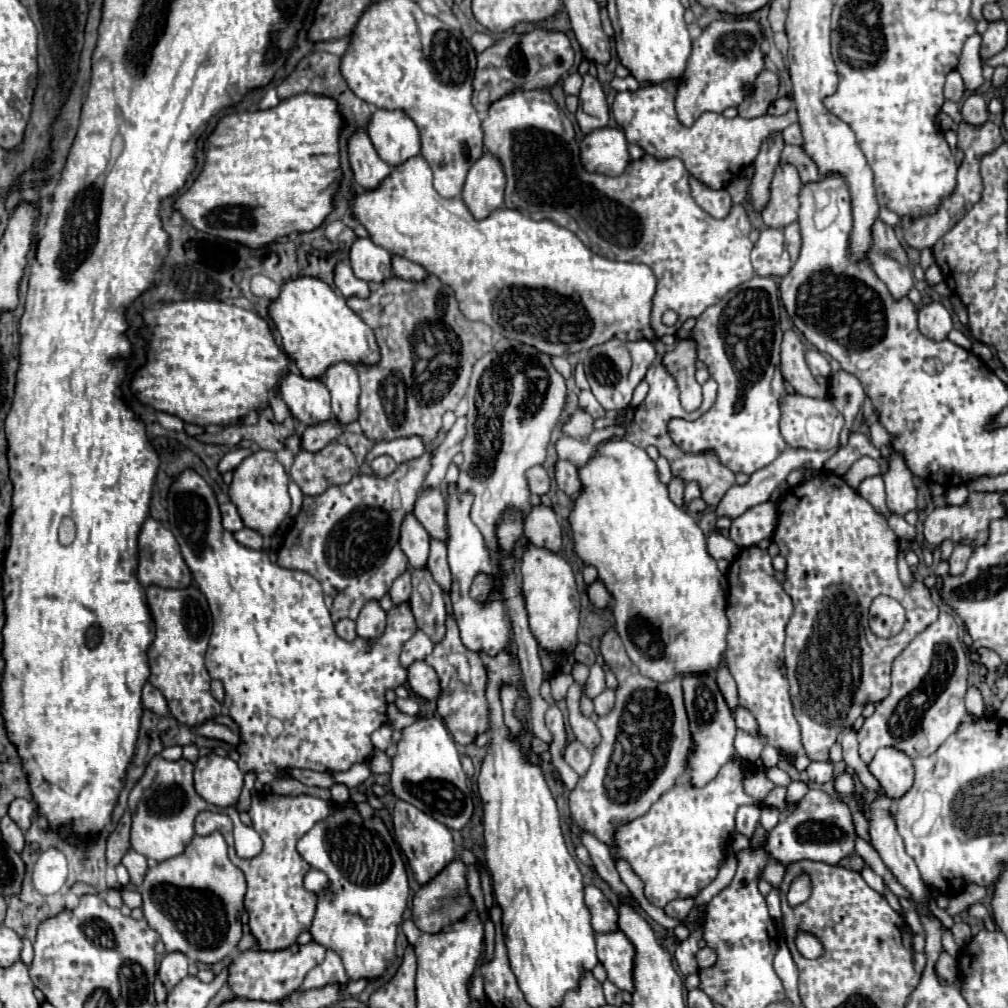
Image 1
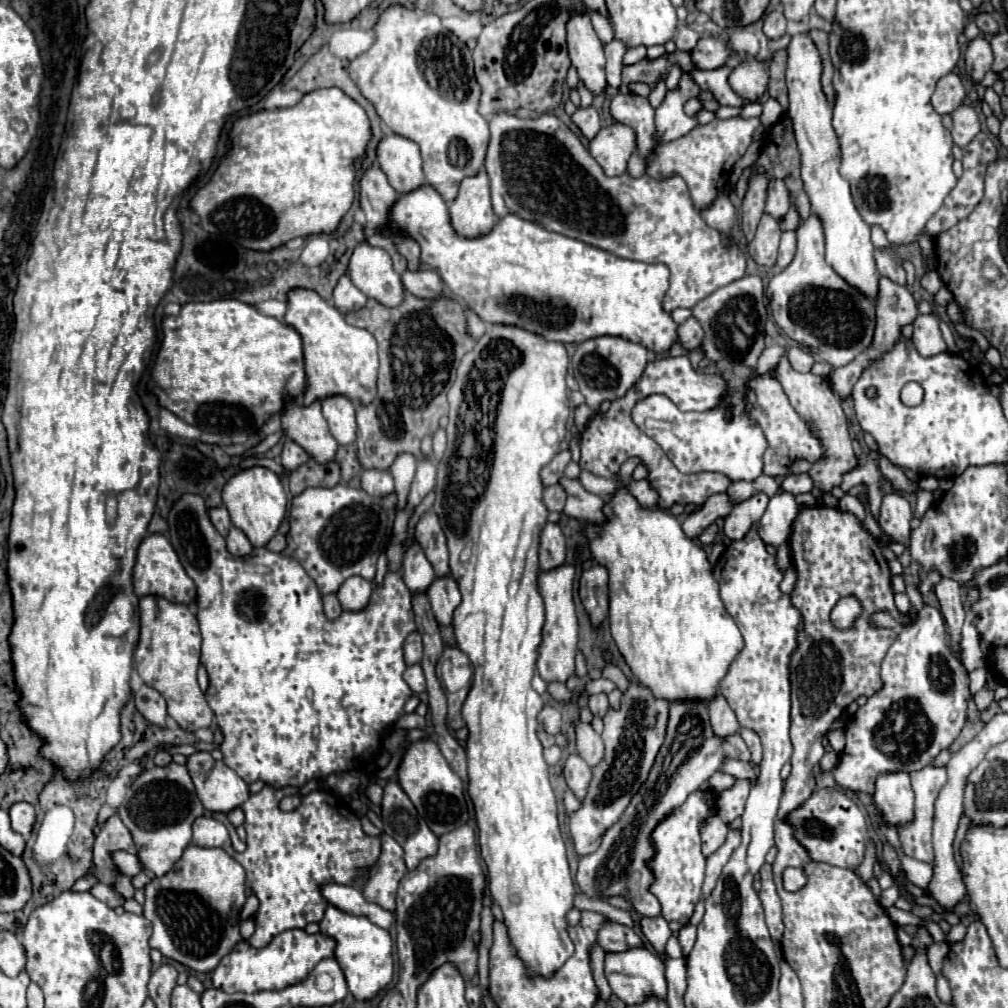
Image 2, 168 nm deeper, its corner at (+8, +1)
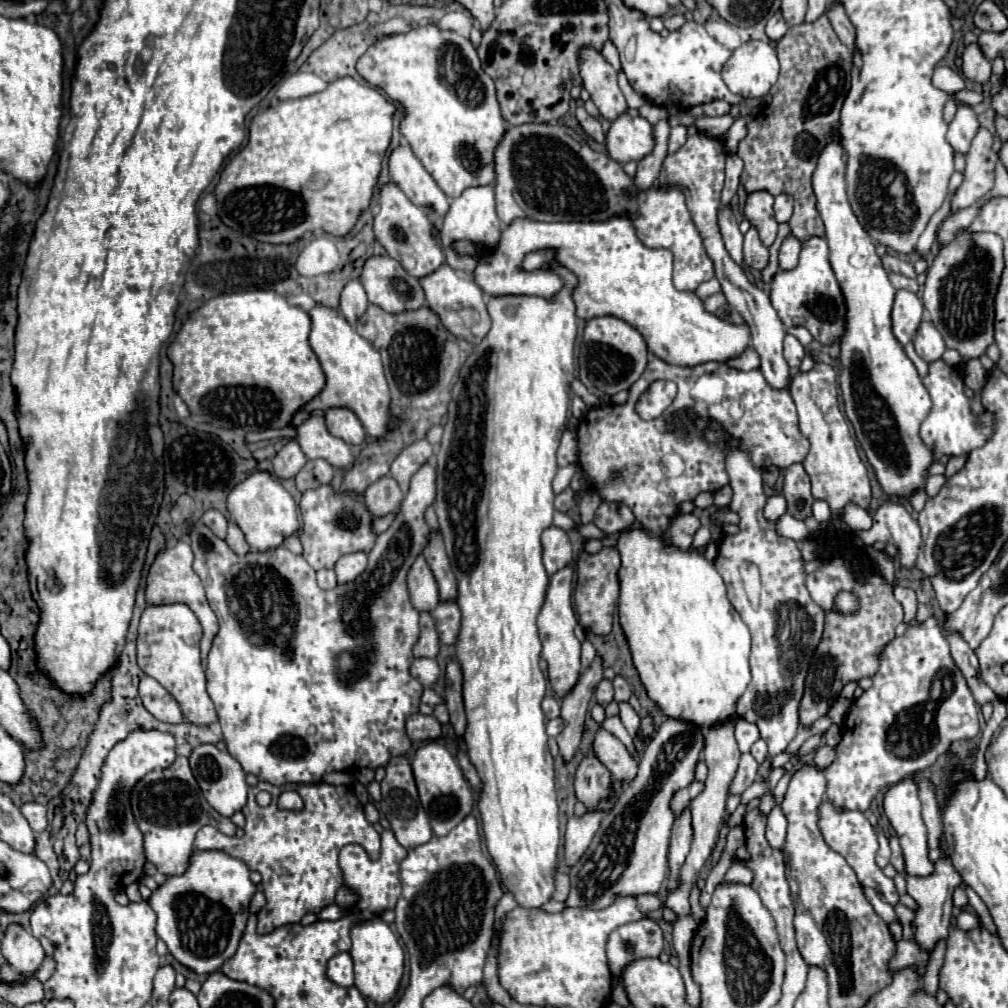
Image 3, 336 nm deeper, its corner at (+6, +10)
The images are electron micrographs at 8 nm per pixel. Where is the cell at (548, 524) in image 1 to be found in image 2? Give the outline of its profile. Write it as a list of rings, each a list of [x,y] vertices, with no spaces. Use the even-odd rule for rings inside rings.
[[[545,523],[541,529],[541,543],[539,543],[539,563],[541,569],[555,569],[565,561],[565,537],[557,523]]]

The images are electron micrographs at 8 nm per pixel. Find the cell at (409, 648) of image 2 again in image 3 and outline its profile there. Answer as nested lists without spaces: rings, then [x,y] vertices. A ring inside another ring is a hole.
[[[429,612],[421,614],[421,636],[413,648],[415,658],[435,658],[439,654],[439,636],[435,630],[435,620]]]

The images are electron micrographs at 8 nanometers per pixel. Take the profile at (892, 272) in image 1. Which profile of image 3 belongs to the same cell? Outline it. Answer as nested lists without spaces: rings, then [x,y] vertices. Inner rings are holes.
[[[899,290],[897,296],[895,296],[891,318],[893,318],[895,338],[905,346],[913,340],[913,336],[915,336],[919,324],[921,324],[923,302],[919,300],[917,294]]]

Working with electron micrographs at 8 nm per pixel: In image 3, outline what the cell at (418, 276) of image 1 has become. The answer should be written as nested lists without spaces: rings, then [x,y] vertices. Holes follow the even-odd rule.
[[[443,264],[437,272],[421,278],[421,284],[425,288],[425,296],[427,296],[427,304],[429,308],[439,316],[441,324],[459,340],[467,340],[473,346],[481,344],[481,340],[485,338],[485,334],[489,332],[491,326],[491,318],[487,312],[487,302],[485,296],[481,298],[483,290],[475,284],[473,278],[457,274],[451,266]]]

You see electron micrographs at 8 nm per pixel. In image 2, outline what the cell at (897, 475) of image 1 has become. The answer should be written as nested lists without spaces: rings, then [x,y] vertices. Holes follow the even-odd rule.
[[[889,493],[883,497],[879,523],[887,535],[895,537],[895,541],[899,541],[903,545],[909,545],[911,519],[913,519],[913,511],[911,511],[909,501],[903,495]]]

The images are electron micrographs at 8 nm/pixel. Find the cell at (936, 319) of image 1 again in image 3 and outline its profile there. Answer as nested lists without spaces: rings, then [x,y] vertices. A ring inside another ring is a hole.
[[[923,322],[921,328],[917,330],[917,336],[913,340],[913,346],[915,346],[915,352],[927,362],[937,362],[941,360],[943,352],[945,352],[945,342],[941,340],[941,334],[933,328],[933,324],[929,322]]]

